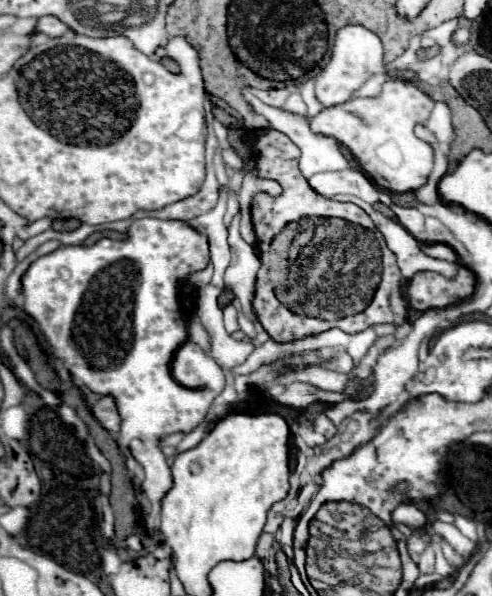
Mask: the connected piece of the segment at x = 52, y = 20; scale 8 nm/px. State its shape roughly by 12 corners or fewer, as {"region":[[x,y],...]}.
{"region":[[55,16],[37,20],[35,34],[61,34],[63,24]]}

